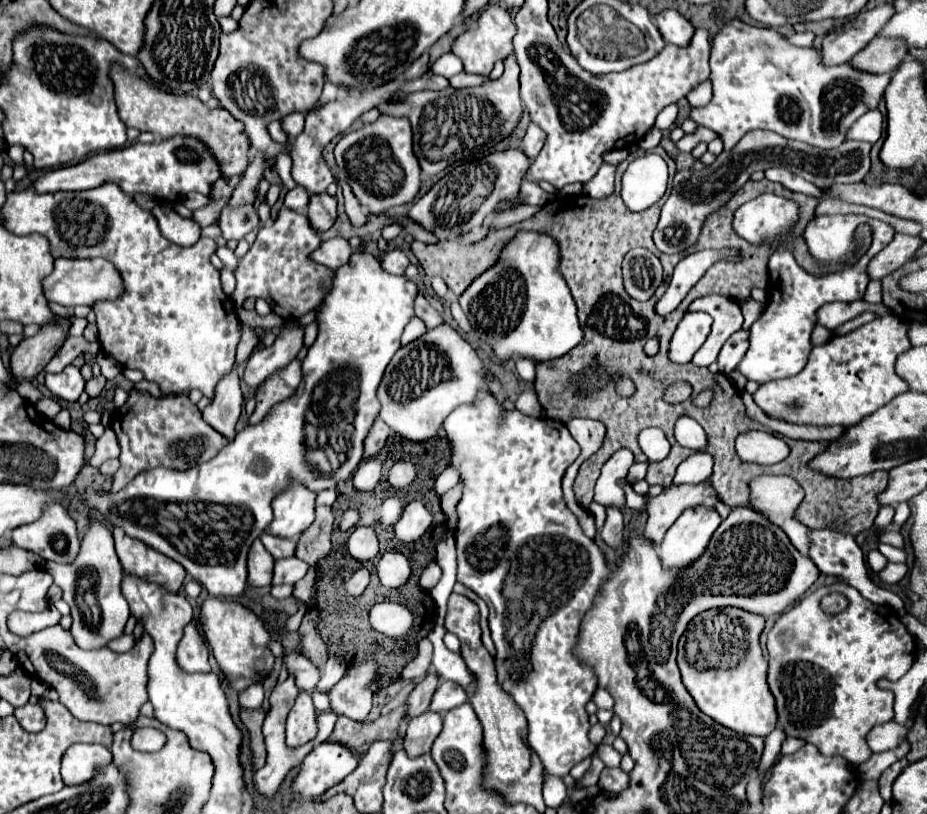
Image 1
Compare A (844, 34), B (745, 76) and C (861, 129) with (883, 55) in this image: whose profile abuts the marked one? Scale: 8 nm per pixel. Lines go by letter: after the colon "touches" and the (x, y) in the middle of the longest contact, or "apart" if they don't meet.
A: touches (862, 48)
B: touches (868, 71)
C: apart

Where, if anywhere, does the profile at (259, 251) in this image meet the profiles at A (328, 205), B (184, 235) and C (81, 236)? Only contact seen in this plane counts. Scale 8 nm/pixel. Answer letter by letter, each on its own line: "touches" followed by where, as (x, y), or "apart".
A: touches (311, 224)
B: apart
C: touches (233, 303)

